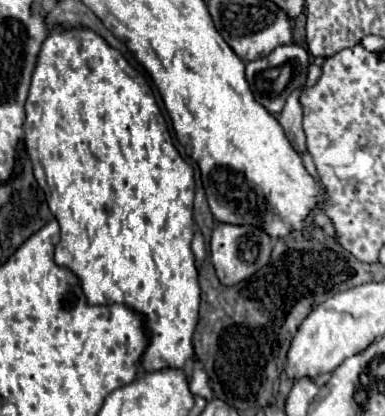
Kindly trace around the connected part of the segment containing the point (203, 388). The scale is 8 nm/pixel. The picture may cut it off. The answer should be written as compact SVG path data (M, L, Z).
M199 358L193 360L193 380L189 384L191 392L193 394L199 394L199 396L205 396L207 400L211 400L211 390L209 390L209 378L205 374L205 368L203 368L203 362Z

